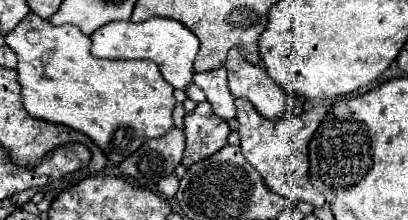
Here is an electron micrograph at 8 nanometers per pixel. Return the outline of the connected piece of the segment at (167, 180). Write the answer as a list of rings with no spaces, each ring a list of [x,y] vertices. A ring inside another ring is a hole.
[[[176,174],[164,176],[164,178],[158,182],[158,190],[160,190],[160,194],[164,194],[166,198],[172,198],[172,196],[176,194],[176,190],[178,190],[178,178],[176,178]]]

